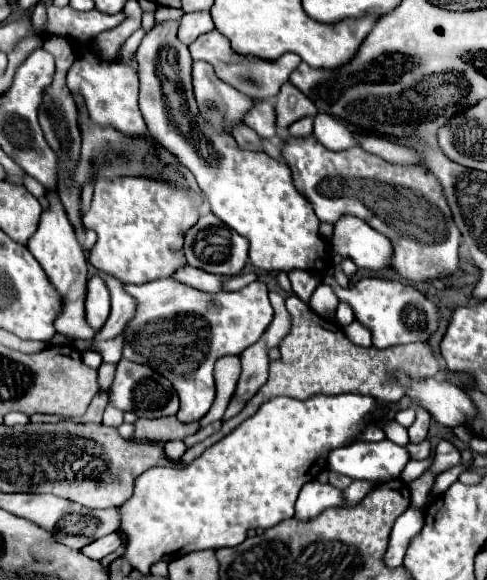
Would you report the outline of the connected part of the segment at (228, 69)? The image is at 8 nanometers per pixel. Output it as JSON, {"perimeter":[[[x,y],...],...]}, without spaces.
{"perimeter":[[[217,29],[211,33],[205,33],[201,37],[197,37],[195,43],[189,45],[191,57],[197,61],[207,61],[213,65],[215,75],[221,81],[227,81],[229,85],[233,85],[235,89],[239,89],[241,93],[245,93],[247,97],[259,101],[259,99],[269,99],[275,97],[281,89],[281,85],[289,79],[289,73],[293,69],[297,69],[297,65],[301,63],[301,57],[295,53],[285,53],[275,61],[265,61],[259,57],[249,57],[249,55],[239,55],[231,49],[231,43],[225,35],[221,35]]]}

